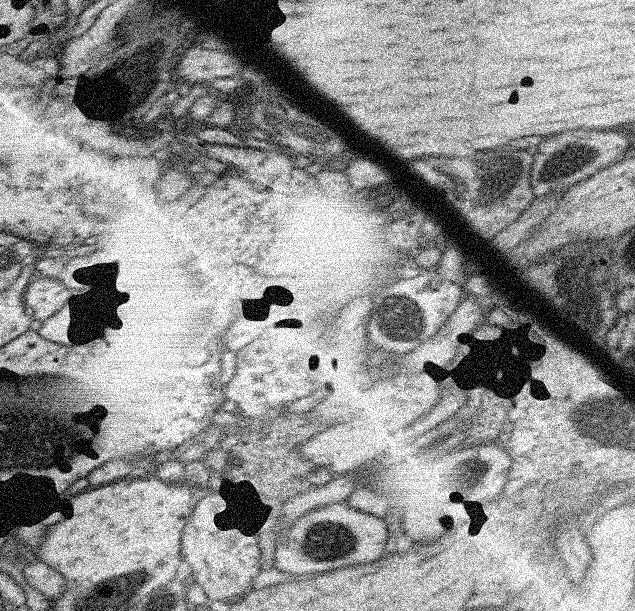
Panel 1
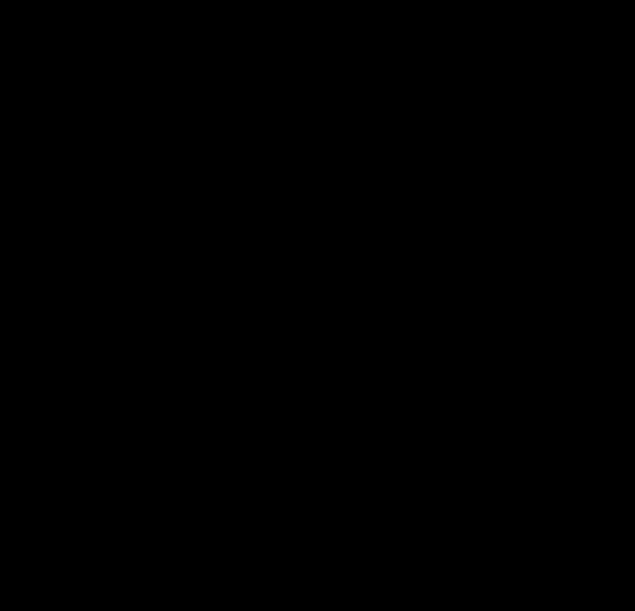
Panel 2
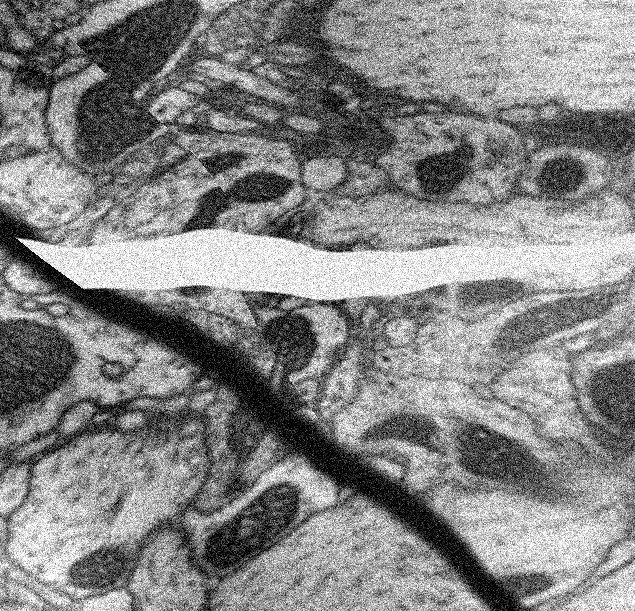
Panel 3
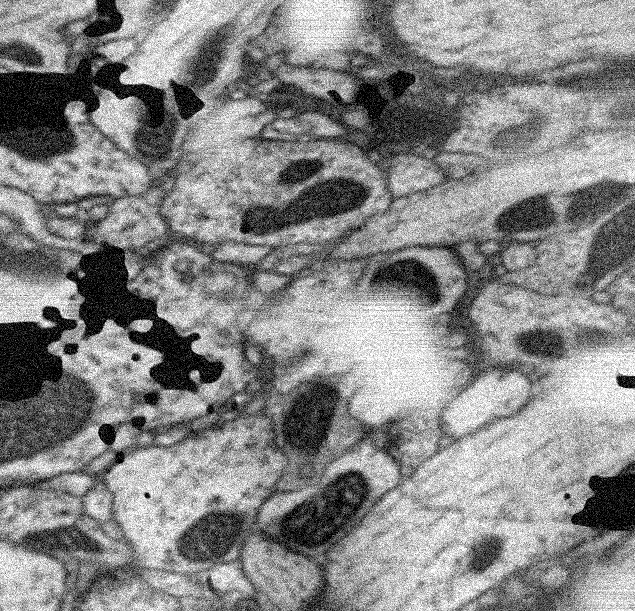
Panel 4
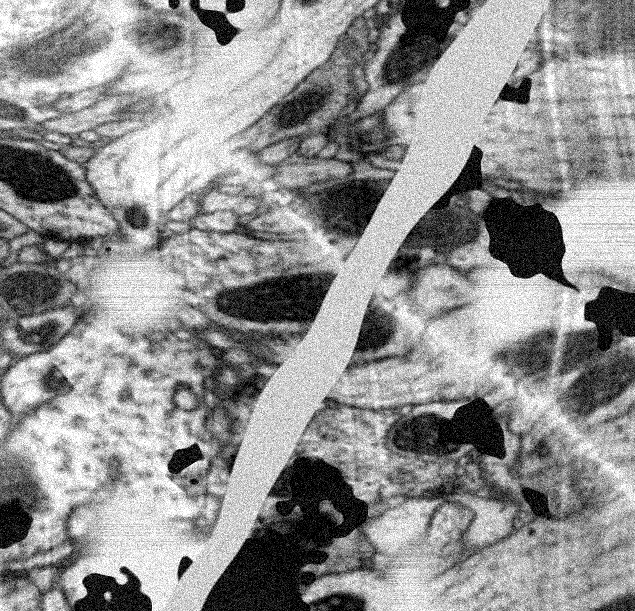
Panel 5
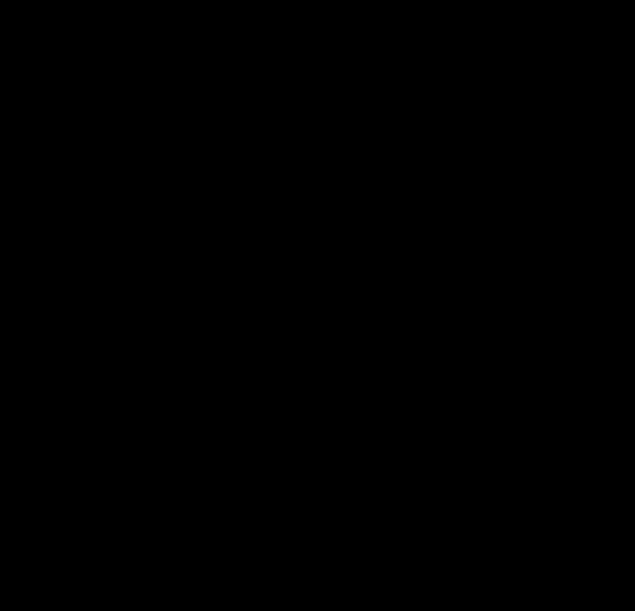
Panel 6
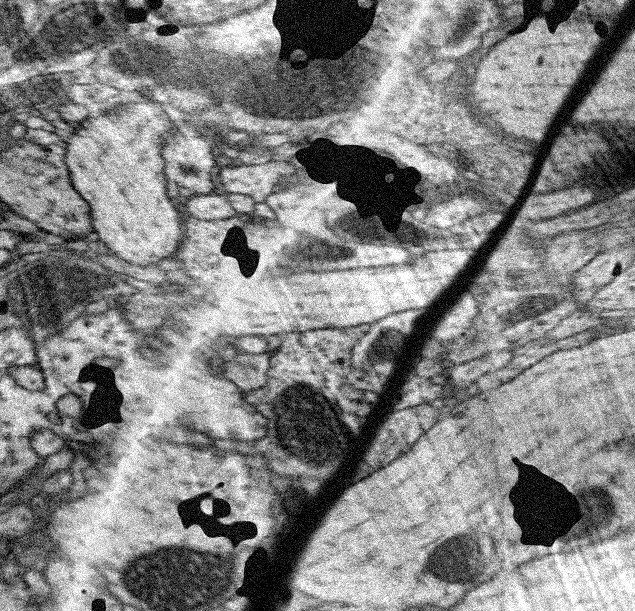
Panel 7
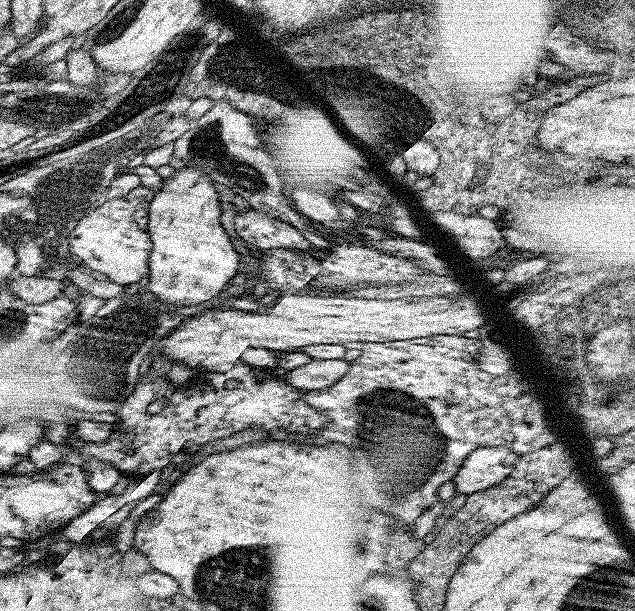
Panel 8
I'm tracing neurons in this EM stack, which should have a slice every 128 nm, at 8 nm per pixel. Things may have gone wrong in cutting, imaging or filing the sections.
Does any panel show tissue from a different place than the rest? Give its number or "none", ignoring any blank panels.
none

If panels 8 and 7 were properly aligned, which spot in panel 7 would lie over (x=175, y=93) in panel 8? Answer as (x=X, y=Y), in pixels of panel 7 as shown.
(x=70, y=63)

